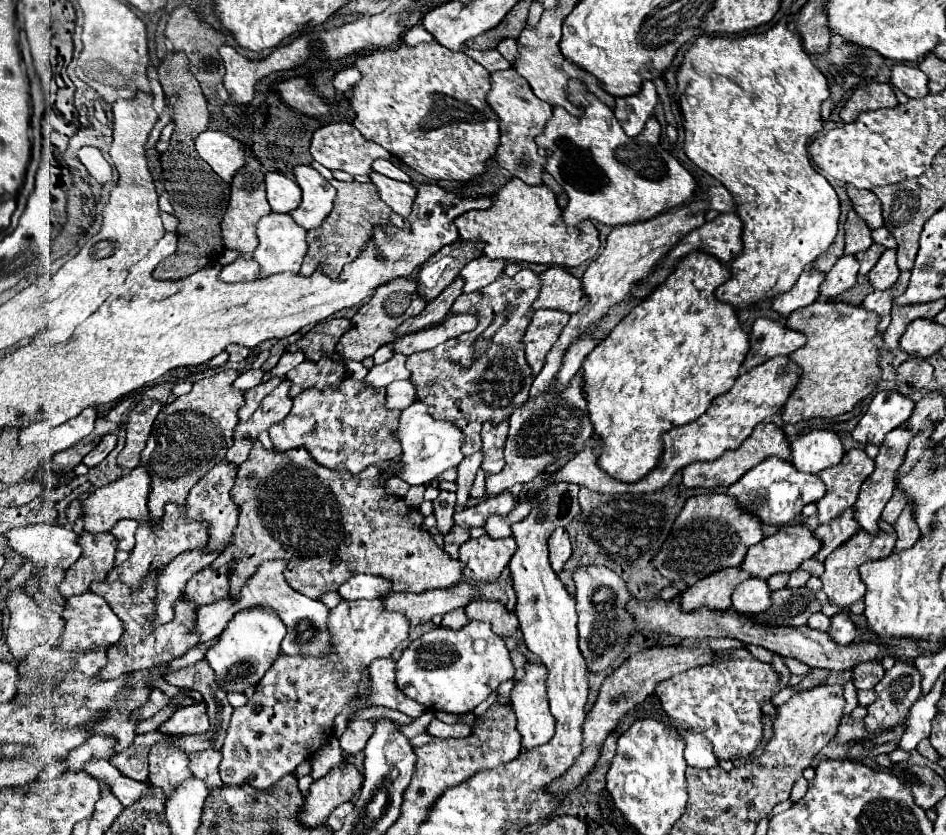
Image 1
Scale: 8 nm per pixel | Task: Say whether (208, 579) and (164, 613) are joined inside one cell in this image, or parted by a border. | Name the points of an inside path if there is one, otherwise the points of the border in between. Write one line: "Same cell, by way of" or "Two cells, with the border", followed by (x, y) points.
Two cells, with the border (183, 598), (184, 589), (186, 588), (188, 581), (193, 576), (197, 576), (198, 573), (201, 573), (204, 569), (211, 567)

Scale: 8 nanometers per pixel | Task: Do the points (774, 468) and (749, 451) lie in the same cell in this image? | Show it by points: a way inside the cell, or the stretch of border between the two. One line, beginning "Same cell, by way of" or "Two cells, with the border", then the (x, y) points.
Two cells, with the border (724, 491), (730, 485), (736, 483), (746, 471), (756, 467), (758, 463), (768, 459), (768, 457), (774, 456), (790, 461)

